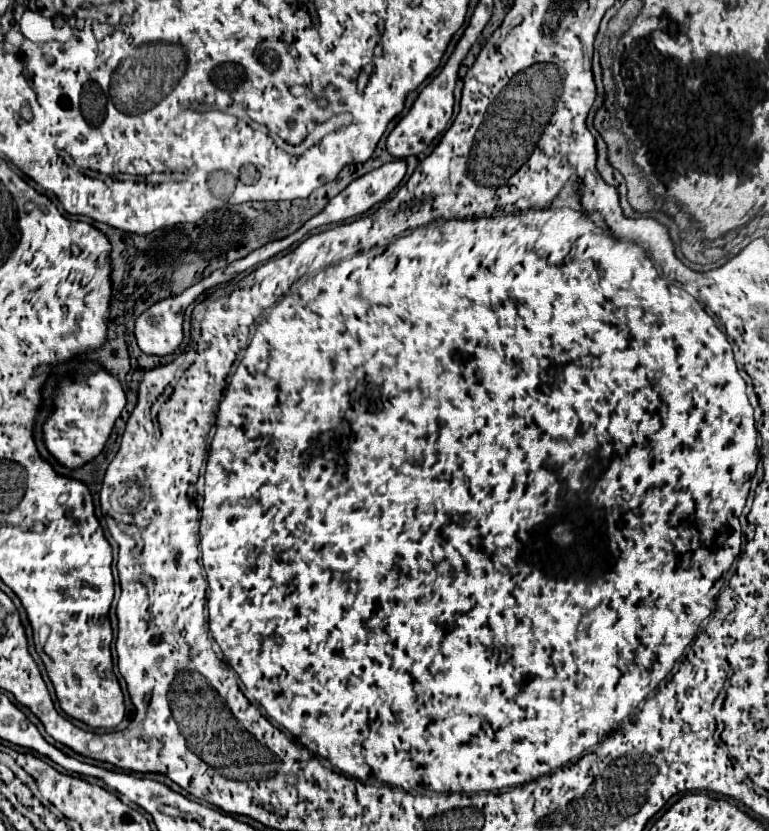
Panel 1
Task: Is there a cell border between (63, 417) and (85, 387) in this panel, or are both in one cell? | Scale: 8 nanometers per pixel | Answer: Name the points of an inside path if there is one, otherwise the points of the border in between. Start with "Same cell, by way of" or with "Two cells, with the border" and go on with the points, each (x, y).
Same cell, by way of (69, 392)

